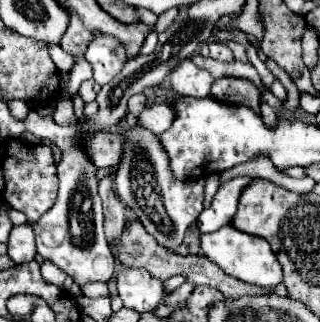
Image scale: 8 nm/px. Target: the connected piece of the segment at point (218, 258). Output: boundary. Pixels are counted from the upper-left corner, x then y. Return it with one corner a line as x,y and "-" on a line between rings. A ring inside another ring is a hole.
226,225
214,233
204,233
200,237
200,241
202,241
202,253
212,263
216,263
226,275
240,279
244,283
260,285
260,287
274,287
278,283
282,283
282,267
280,267
276,255
272,253
268,241
264,241
262,237
242,233
242,231
234,229
232,225

